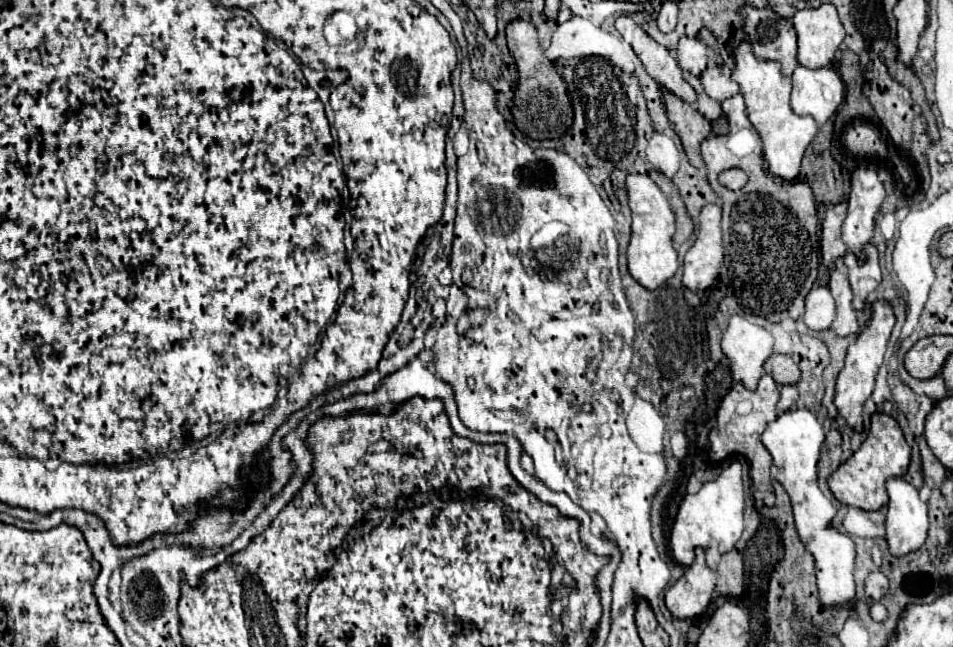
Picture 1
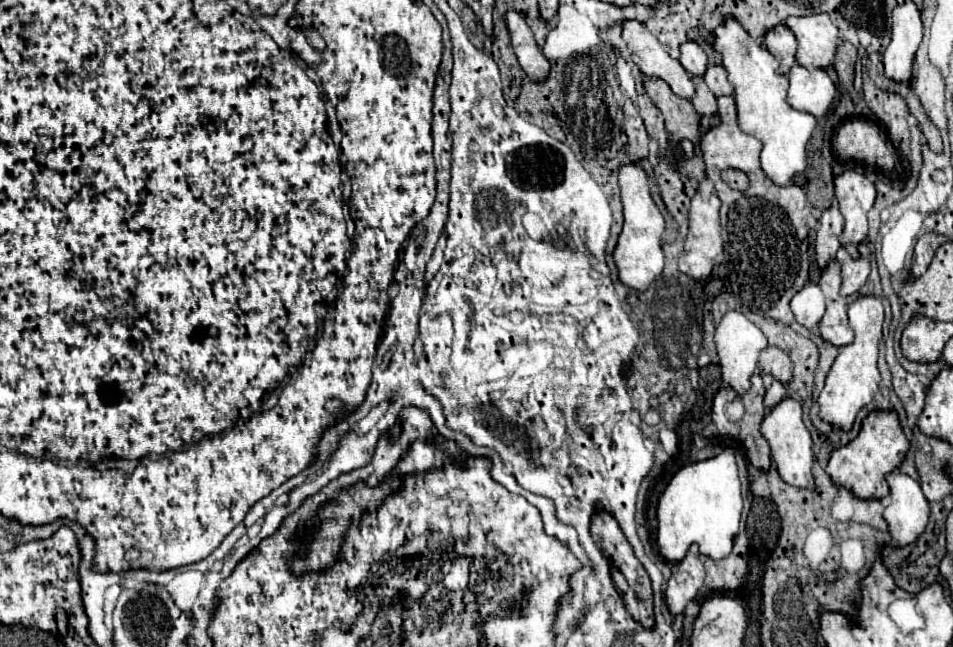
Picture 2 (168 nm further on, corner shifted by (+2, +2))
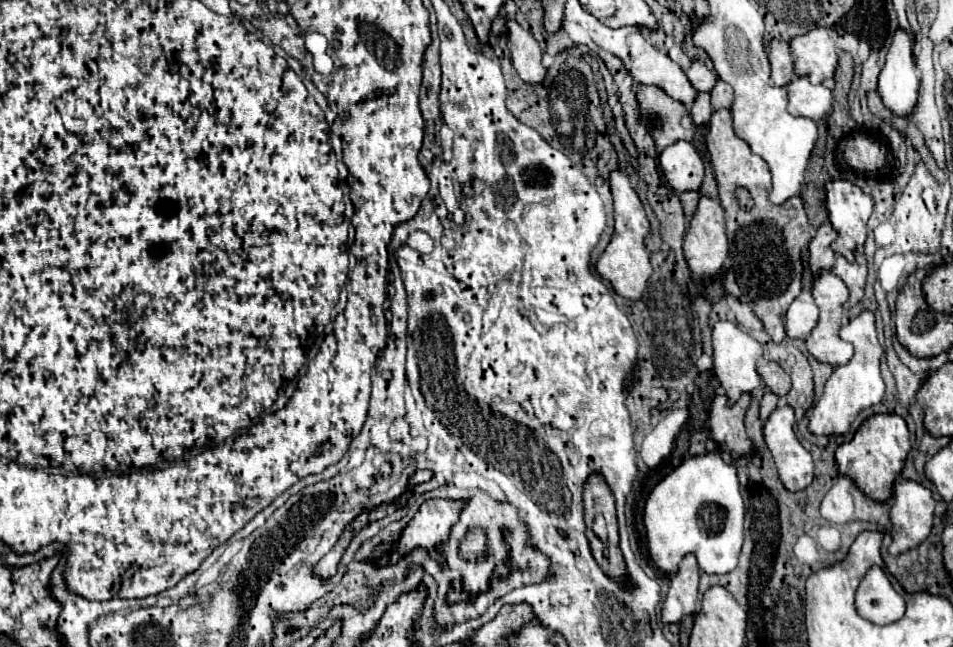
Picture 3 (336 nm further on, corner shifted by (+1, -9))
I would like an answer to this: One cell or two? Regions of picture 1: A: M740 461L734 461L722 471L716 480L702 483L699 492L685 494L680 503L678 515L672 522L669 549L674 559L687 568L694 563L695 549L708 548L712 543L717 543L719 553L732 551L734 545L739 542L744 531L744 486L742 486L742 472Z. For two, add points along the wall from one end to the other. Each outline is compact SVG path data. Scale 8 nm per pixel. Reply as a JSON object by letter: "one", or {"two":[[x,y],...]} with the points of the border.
{"A":"one"}

